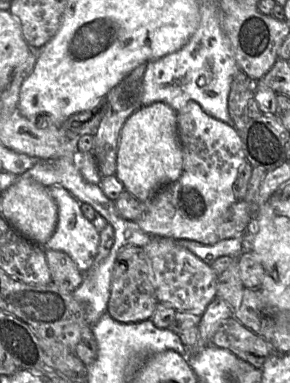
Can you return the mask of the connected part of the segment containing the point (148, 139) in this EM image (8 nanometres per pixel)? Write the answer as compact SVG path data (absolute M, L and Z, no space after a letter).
M163 102L143 105L125 122L120 133L115 175L125 191L145 202L166 185L177 181L183 168L183 151L178 135L178 113Z

